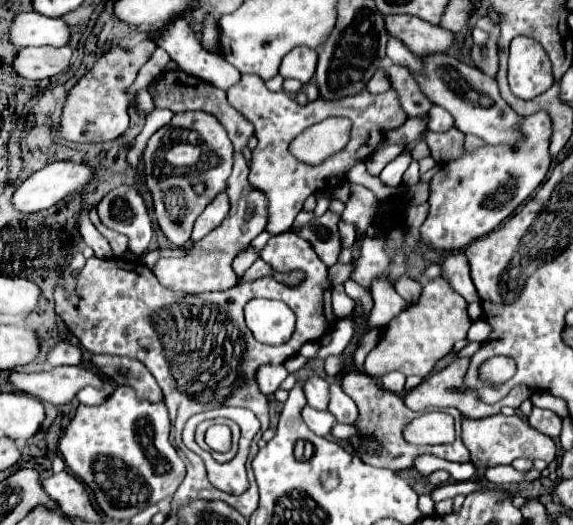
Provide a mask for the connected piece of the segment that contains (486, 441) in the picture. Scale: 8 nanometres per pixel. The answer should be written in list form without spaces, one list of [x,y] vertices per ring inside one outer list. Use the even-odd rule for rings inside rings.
[[[492,415],[492,417],[484,417],[484,419],[468,419],[462,417],[462,441],[466,445],[466,449],[470,451],[472,463],[476,467],[476,479],[484,477],[486,469],[490,467],[498,467],[498,465],[512,465],[514,459],[542,459],[546,463],[550,463],[556,457],[556,443],[534,431],[522,417],[512,415],[512,417],[504,417],[504,415]]]

